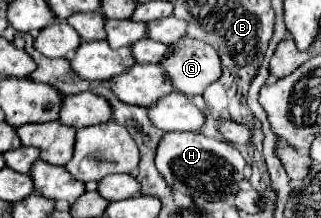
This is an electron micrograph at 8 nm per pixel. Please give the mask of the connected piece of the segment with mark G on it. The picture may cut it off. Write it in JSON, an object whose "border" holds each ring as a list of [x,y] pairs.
{"border":[[[182,36],[182,40],[178,40],[178,44],[168,46],[168,52],[166,52],[166,56],[162,56],[160,66],[168,74],[168,78],[172,80],[172,86],[178,92],[182,92],[184,96],[204,94],[206,86],[216,82],[222,72],[218,52],[214,52],[214,48],[210,48],[210,44],[206,44],[202,40],[188,38],[188,36]]]}

